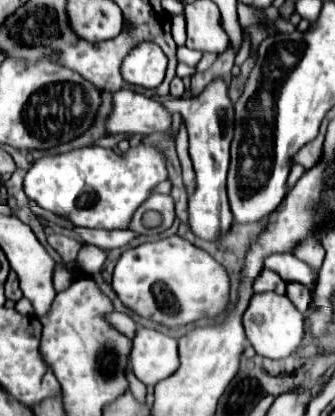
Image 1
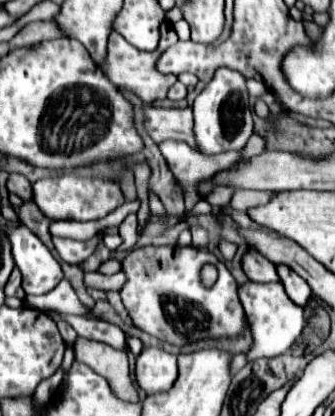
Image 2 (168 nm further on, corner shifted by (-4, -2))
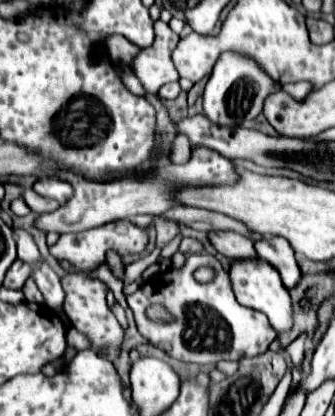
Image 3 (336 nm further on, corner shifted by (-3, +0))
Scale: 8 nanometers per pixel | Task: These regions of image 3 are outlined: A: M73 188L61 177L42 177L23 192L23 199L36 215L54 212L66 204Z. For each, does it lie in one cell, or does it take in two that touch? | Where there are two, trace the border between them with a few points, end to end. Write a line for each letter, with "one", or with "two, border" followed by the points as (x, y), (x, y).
A: two, border (32, 187), (39, 195), (56, 199), (61, 204)

